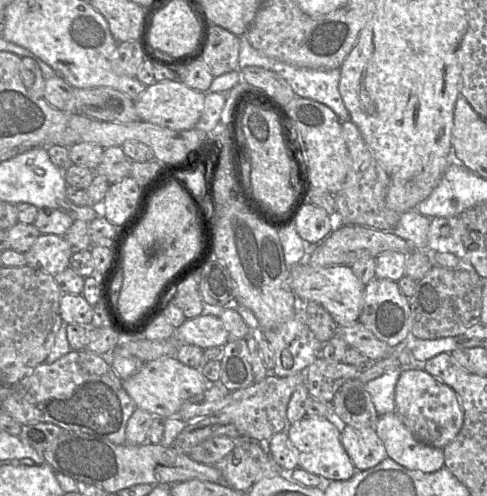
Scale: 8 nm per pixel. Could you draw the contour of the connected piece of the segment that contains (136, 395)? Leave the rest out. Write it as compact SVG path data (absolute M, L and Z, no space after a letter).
M175 356L144 362L138 373L122 381L123 389L132 398L137 408L163 418L177 416L186 400L201 394L210 384L214 383L209 382L202 375L201 368L188 367Z

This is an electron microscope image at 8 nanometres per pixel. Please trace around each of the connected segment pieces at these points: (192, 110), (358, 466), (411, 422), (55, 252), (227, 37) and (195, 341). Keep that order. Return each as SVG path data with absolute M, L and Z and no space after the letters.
M179 80L160 81L146 87L145 91L134 100L140 120L174 130L195 128L203 109L205 93L194 90Z
M343 426L341 444L356 471L373 468L388 456L376 430L371 427Z
M405 369L395 388L396 412L420 442L443 449L463 425L463 409L456 392L424 369Z
M40 234L24 253L26 265L52 276L69 267L72 252L63 236Z
M212 24L203 60L214 77L239 69L240 37Z
M207 309L202 315L186 319L179 328L175 328L174 338L179 343L197 346L205 350L224 346L229 341L229 333L217 312Z

